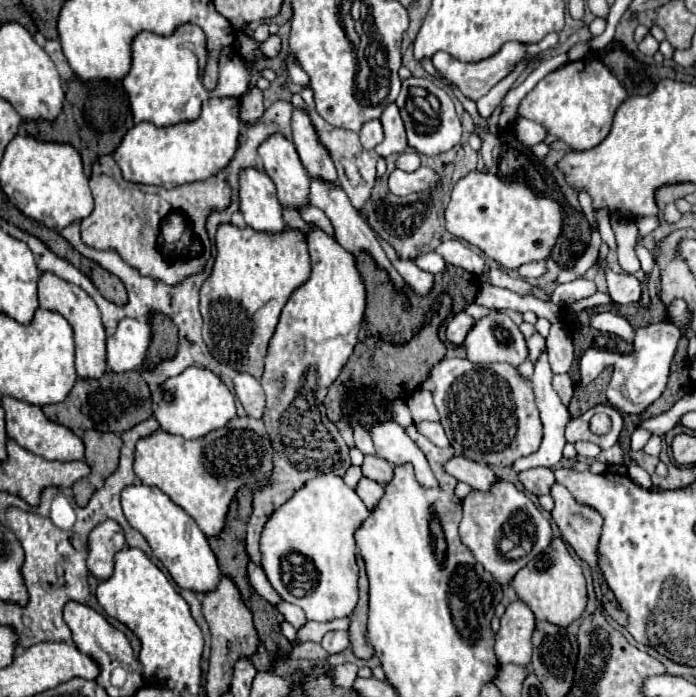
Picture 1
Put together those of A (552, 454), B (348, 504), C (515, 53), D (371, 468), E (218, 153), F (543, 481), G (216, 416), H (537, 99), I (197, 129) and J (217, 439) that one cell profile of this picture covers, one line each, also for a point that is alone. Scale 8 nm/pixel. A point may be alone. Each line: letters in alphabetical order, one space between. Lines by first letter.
A
B
C
D
E I
F
G
H
J

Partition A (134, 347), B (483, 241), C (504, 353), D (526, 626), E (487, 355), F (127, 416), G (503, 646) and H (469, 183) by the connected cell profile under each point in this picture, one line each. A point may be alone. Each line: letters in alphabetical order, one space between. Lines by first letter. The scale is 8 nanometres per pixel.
A
B H
C E
D G
F

